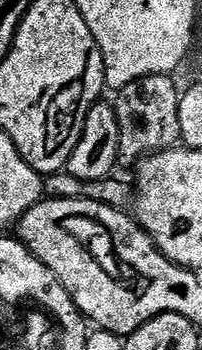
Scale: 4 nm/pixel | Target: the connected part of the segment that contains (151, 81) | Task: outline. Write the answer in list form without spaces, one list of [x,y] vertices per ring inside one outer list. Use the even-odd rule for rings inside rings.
[[[153,74],[140,80],[132,80],[123,90],[117,91],[118,102],[113,103],[116,120],[120,124],[120,148],[118,156],[121,165],[133,167],[142,159],[161,150],[177,147],[180,142],[180,86],[169,74]]]

